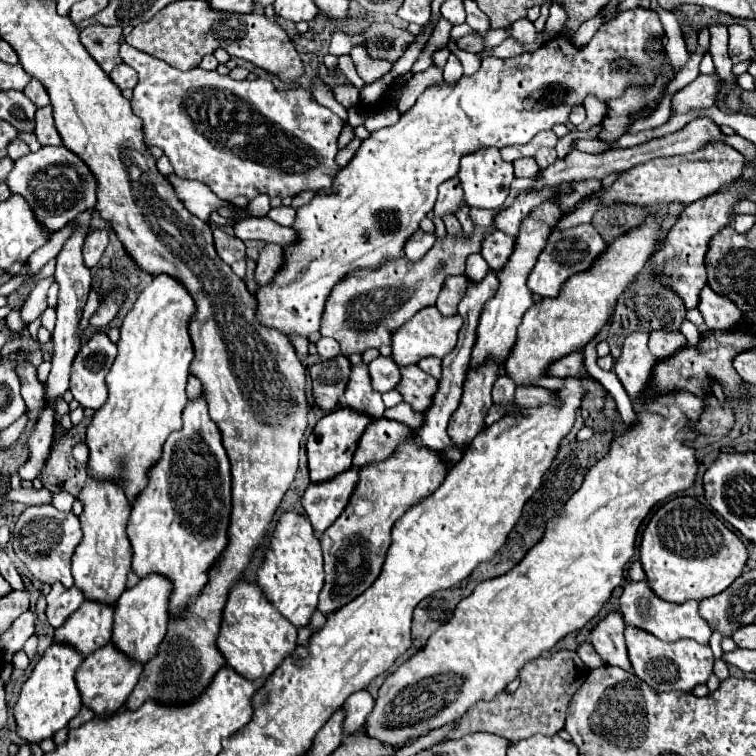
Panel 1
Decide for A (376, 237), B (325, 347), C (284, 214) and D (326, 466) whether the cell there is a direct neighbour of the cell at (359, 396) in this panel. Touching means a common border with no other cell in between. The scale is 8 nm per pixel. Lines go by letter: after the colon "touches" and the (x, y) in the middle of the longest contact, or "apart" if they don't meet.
A: apart
B: apart
C: apart
D: touches (358, 411)

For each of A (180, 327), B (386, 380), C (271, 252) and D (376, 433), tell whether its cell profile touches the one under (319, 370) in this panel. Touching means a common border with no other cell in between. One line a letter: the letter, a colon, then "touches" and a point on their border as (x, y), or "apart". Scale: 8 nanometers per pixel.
A: apart
B: apart
C: apart
D: apart

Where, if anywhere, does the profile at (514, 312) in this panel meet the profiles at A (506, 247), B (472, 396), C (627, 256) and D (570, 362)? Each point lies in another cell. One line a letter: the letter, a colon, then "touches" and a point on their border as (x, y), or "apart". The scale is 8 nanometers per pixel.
A: touches (508, 257)
B: touches (484, 362)
C: touches (516, 335)
D: apart

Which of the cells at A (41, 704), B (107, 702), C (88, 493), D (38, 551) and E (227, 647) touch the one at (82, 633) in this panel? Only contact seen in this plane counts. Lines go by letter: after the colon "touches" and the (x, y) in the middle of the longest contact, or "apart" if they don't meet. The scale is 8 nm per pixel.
A: touches (70, 646)
B: touches (96, 649)
C: touches (98, 602)
D: apart
E: apart

